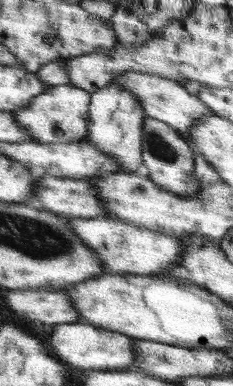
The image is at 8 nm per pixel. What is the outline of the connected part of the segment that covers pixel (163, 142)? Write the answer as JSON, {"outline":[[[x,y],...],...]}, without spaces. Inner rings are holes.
{"outline":[[[146,116],[144,128],[142,128],[141,148],[143,164],[150,171],[147,178],[156,186],[186,199],[199,195],[202,197],[201,192],[204,186],[194,177],[196,152],[179,134],[179,131],[169,124]]]}

